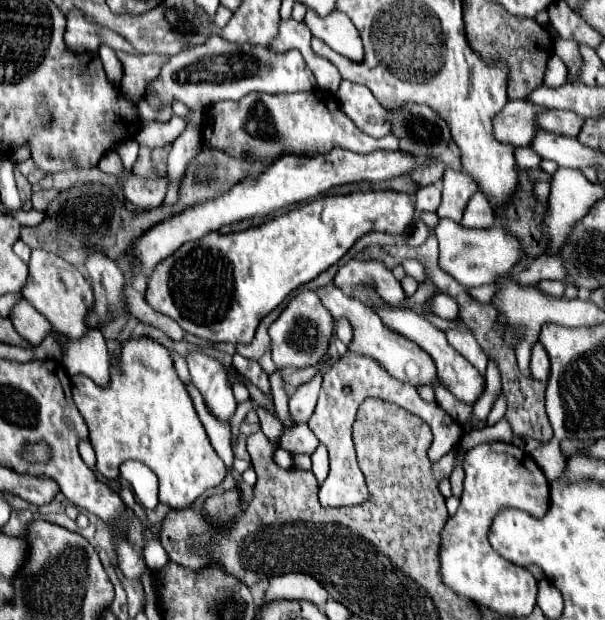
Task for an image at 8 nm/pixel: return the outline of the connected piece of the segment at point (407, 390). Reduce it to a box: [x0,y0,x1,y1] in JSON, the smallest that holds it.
[308,351,462,507]

